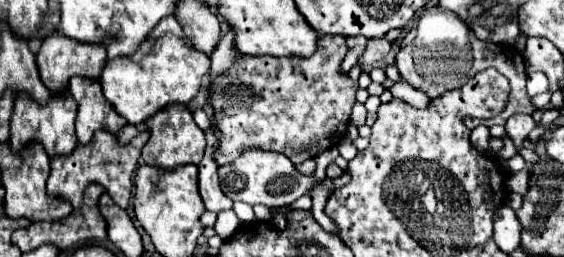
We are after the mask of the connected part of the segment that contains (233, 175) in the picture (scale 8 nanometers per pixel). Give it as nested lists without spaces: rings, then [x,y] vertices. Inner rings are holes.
[[[338,148],[332,150],[324,150],[322,154],[318,154],[316,158],[316,172],[314,176],[302,176],[300,172],[296,172],[294,164],[278,154],[278,152],[264,152],[264,150],[246,150],[238,160],[234,160],[232,164],[220,166],[218,174],[222,180],[222,190],[230,200],[240,200],[246,204],[264,204],[268,208],[278,208],[278,206],[288,206],[294,200],[298,200],[302,194],[306,194],[310,190],[310,182],[314,182],[314,178],[326,178],[326,168],[328,164],[332,164],[338,156]]]

